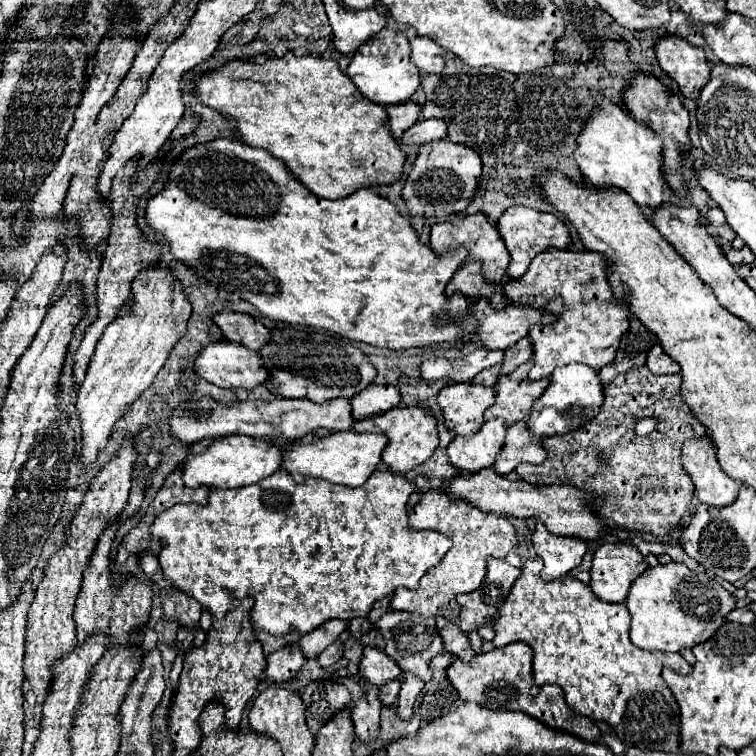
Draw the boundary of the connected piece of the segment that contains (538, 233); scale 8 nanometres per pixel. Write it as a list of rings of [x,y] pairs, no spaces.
[[[510,207],[502,213],[496,227],[510,253],[510,265],[508,265],[506,275],[512,279],[518,279],[520,275],[524,275],[524,271],[528,269],[528,263],[534,259],[536,253],[550,249],[550,247],[566,249],[570,245],[568,227],[552,213],[542,213],[542,211],[534,211],[534,209],[526,209],[526,207]]]

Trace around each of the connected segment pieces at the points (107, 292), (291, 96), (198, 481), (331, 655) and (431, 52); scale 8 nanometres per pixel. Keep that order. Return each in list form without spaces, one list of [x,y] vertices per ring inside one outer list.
[[[132,163],[128,167],[124,167],[124,171],[120,171],[120,175],[114,177],[112,189],[106,195],[108,201],[108,209],[112,211],[112,219],[110,219],[110,237],[108,237],[108,247],[102,253],[102,265],[100,265],[100,275],[96,281],[96,303],[98,303],[98,317],[92,321],[92,325],[86,329],[84,339],[74,355],[74,381],[76,385],[80,385],[86,377],[86,369],[88,363],[96,351],[96,345],[100,341],[100,335],[104,333],[104,327],[108,327],[108,323],[112,323],[118,313],[122,311],[120,307],[130,307],[132,303],[132,281],[136,279],[136,275],[140,271],[146,271],[148,267],[156,267],[158,259],[160,259],[160,247],[154,245],[152,241],[144,239],[142,233],[136,229],[136,201],[138,197],[152,185],[152,181],[158,177],[160,173],[160,165],[150,165],[144,171],[136,173],[132,171]]]
[[[292,51],[284,57],[268,55],[264,63],[232,59],[200,75],[194,81],[192,93],[204,107],[232,119],[236,123],[236,133],[246,145],[266,149],[276,159],[284,161],[288,171],[292,171],[292,175],[318,197],[342,199],[362,187],[390,185],[402,175],[406,155],[388,131],[384,107],[364,99],[334,59],[322,59],[316,55],[296,57]]]
[[[228,435],[228,439],[216,439],[200,453],[188,453],[186,461],[180,465],[186,487],[210,487],[210,489],[234,489],[252,485],[274,471],[280,469],[282,447],[276,443],[268,443],[268,439],[248,439],[244,435]]]
[[[336,641],[332,647],[328,647],[328,649],[318,657],[318,665],[320,665],[320,667],[330,667],[330,665],[334,665],[340,657],[342,657],[342,643]]]
[[[414,37],[410,41],[410,47],[412,47],[410,59],[420,71],[442,73],[442,69],[444,69],[444,59],[442,59],[444,49],[440,45],[436,45],[428,37]]]

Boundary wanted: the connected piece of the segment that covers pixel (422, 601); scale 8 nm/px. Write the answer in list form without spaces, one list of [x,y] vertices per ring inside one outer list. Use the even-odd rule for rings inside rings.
[[[430,489],[422,495],[422,499],[410,509],[408,523],[412,531],[432,529],[442,533],[452,541],[452,549],[444,555],[442,563],[432,567],[432,571],[428,571],[420,579],[418,589],[410,591],[402,587],[392,595],[392,601],[390,601],[392,611],[412,611],[412,613],[420,613],[422,617],[458,619],[456,595],[476,591],[480,587],[486,575],[486,559],[490,555],[504,559],[510,551],[516,551],[518,547],[514,525],[506,517],[496,513],[484,513],[464,501],[452,501],[440,489]]]

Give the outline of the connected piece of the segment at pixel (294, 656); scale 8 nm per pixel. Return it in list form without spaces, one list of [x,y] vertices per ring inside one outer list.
[[[298,643],[282,647],[276,653],[266,657],[266,669],[264,669],[266,679],[274,685],[286,683],[296,675],[296,671],[304,665],[304,661],[306,659],[304,659]]]

